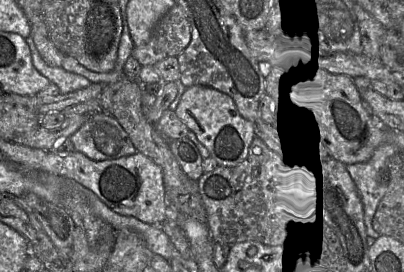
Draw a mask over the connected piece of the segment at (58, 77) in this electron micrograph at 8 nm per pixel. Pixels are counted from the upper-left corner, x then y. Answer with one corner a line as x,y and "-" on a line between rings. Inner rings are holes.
31,37
26,38
28,43
31,60
33,66
40,72
44,77
46,77
50,83
55,84
60,94
66,94
70,92
83,89
91,84
91,82
76,73
68,72
62,67
52,67
45,63
40,53
38,52
33,39

